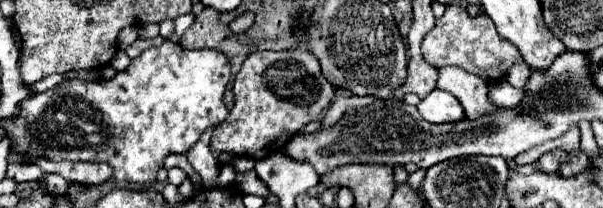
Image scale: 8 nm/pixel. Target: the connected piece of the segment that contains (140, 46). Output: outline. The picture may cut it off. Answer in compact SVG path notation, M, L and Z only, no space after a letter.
M154 37L154 39L136 39L136 41L126 49L126 55L128 55L130 59L136 59L144 49L154 47L154 45L160 45L162 41L164 41L162 37Z

